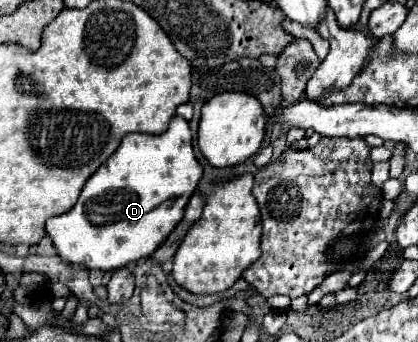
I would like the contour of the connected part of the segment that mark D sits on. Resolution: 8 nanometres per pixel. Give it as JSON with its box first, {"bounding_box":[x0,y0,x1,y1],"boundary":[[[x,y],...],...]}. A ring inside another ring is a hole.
{"bounding_box":[47,115,203,271],"boundary":[[[179,115],[171,119],[169,129],[161,135],[129,133],[123,137],[119,149],[109,157],[109,161],[105,161],[97,173],[89,177],[77,205],[63,215],[47,219],[47,235],[53,239],[57,255],[87,269],[113,271],[155,253],[171,235],[171,229],[175,229],[175,225],[183,219],[185,205],[203,177],[203,167],[195,157],[191,141],[189,123]]]}

